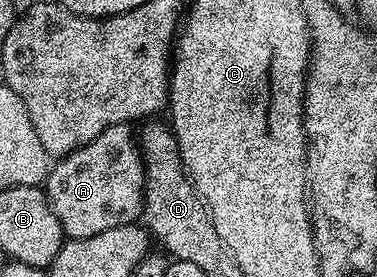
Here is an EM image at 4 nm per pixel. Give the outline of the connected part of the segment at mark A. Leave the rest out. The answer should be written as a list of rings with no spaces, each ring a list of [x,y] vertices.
[[[135,116],[113,120],[101,136],[73,152],[50,175],[51,201],[71,234],[88,234],[144,213],[150,155],[149,141],[143,136],[139,122]]]

